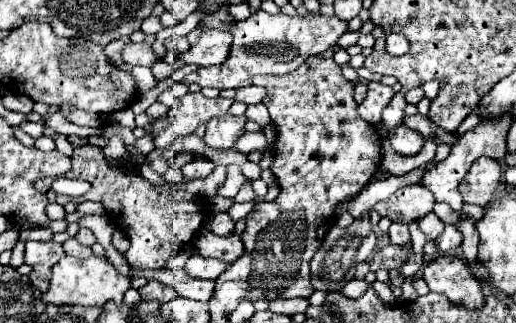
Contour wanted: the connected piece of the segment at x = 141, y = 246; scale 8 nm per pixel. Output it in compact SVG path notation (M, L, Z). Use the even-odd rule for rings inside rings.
M98 146L76 148L72 168L64 177L90 182L92 190L80 197L81 202L102 202L112 216L122 212L122 220L116 220L116 226L130 238L130 248L124 256L136 268L164 268L174 250L188 244L202 226L202 206L195 204L193 194L184 190L175 191L175 196L158 194L148 180L138 176L136 168L126 170L110 166L102 154L102 148Z

